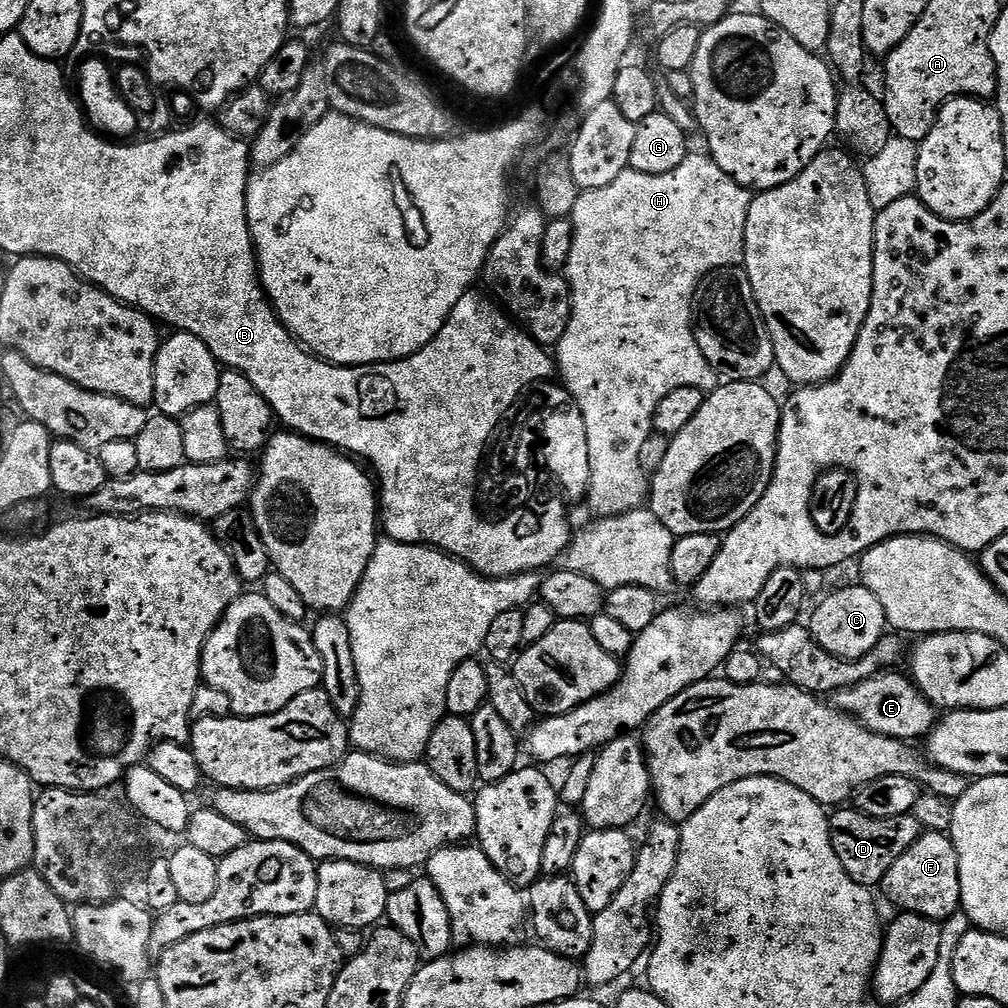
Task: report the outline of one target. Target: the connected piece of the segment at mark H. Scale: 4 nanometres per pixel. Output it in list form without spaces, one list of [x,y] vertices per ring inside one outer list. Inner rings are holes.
[[[690,154],[670,174],[642,174],[626,171],[618,174],[610,186],[602,186],[598,190],[581,191],[574,202],[574,210],[570,217],[574,226],[574,246],[570,249],[568,264],[563,275],[568,281],[568,289],[572,291],[572,313],[566,326],[566,334],[554,346],[554,359],[558,376],[565,385],[571,386],[573,400],[577,401],[586,422],[586,438],[590,446],[590,466],[592,467],[592,486],[590,501],[600,514],[619,514],[633,512],[645,503],[650,492],[650,480],[638,462],[638,454],[642,451],[642,442],[653,435],[652,415],[658,410],[658,402],[670,394],[670,390],[678,390],[678,386],[694,386],[705,394],[718,386],[718,373],[706,362],[702,350],[696,341],[692,329],[692,299],[700,281],[716,268],[734,268],[743,265],[744,239],[746,238],[746,214],[750,214],[753,193],[747,188],[738,186],[723,170],[715,164],[711,155],[696,156]]]

